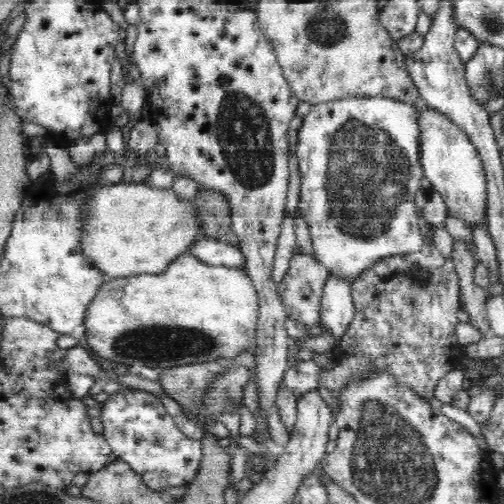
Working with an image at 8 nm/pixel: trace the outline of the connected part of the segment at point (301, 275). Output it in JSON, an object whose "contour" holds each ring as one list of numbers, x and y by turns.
{"contour":[[294,248,288,272,277,289,281,292,280,300,289,319,310,326,318,325,323,286,328,275,328,269,318,259]]}

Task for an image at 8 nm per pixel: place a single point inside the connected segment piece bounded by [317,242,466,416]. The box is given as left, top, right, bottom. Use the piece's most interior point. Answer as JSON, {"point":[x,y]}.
{"point":[406,311]}

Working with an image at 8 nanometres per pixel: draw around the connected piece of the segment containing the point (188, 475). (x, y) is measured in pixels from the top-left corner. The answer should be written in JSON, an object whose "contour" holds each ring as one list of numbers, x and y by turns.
{"contour":[[126,388,111,394,102,403,101,421,104,438,112,453,126,461,138,473,144,484,154,491,188,485,201,467,203,450,200,441,193,441,176,426,174,417,154,394]]}

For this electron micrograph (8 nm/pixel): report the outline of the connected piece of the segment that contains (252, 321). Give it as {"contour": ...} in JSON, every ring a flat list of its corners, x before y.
{"contour":[[184,254,172,261,164,272,155,275,136,275,129,277,120,277,119,279,108,279,100,286,100,290,96,293,94,300,90,302,88,311,85,314,84,324,88,330,88,346,92,348,94,354,98,354,100,358,106,358,108,362,124,362,130,365,134,360,142,360,146,362,146,366,150,368,172,368,187,364,198,364,201,362,215,362,218,358,234,359,238,354,244,355,248,352,255,358,258,352,258,339,256,339,256,324,259,316,259,298,252,279,247,271,239,267,212,267,206,263,200,262,200,259,192,258,190,254]]}

